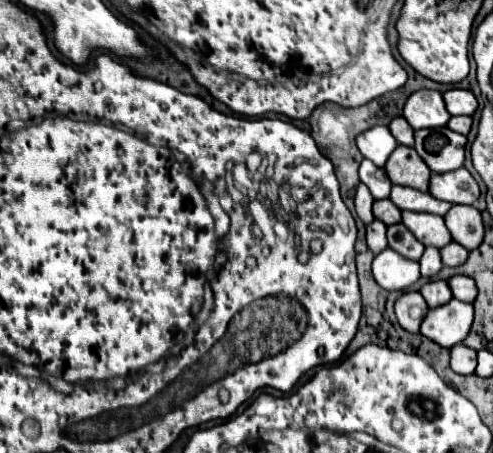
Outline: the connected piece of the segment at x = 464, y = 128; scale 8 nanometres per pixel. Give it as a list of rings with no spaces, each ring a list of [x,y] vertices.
[[[451,117],[447,127],[455,133],[461,133],[461,135],[467,135],[469,129],[471,129],[471,117]]]

